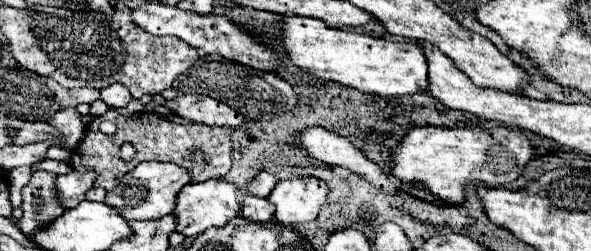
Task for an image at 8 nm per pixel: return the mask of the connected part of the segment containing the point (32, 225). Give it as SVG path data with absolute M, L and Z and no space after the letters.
M42 170L42 194L26 194L26 200L22 204L22 218L16 220L16 226L22 230L22 234L32 234L36 228L46 226L54 218L58 218L64 210L56 198L56 186L54 186L56 174Z

